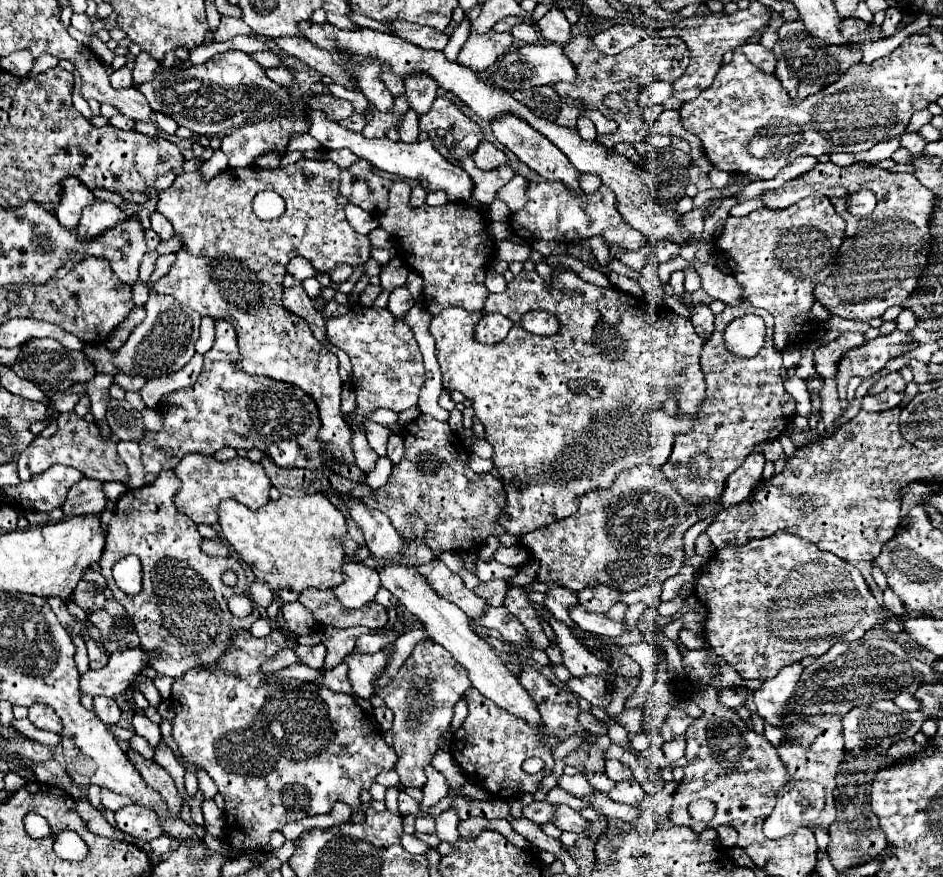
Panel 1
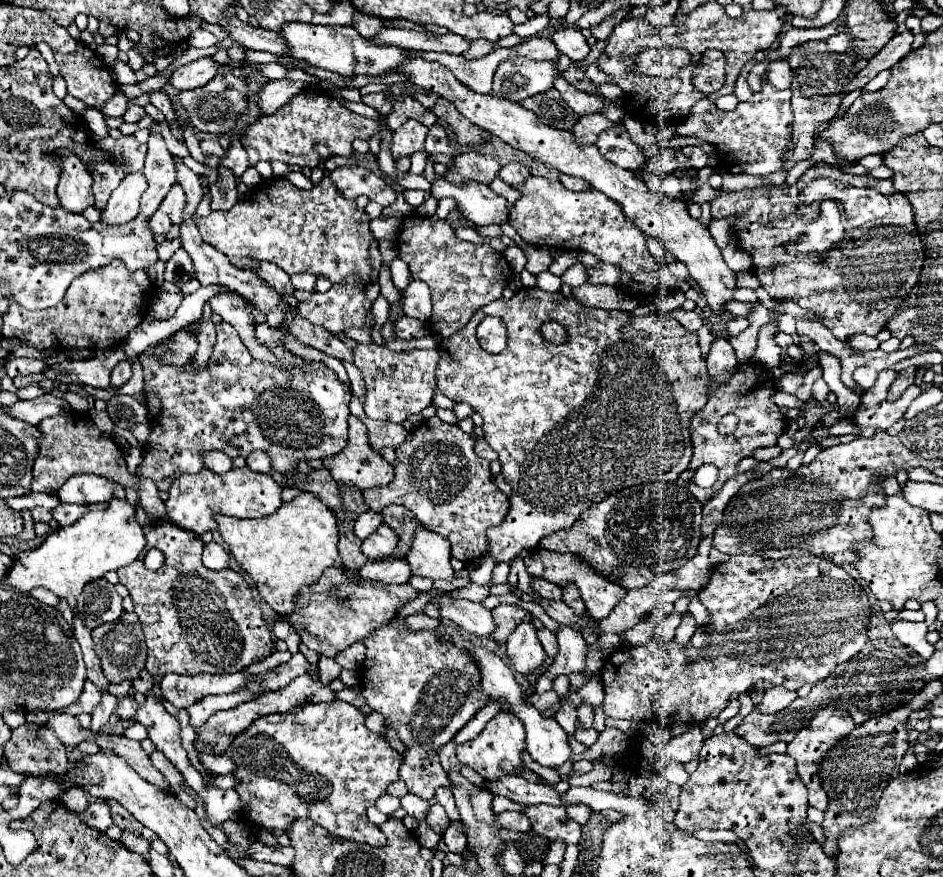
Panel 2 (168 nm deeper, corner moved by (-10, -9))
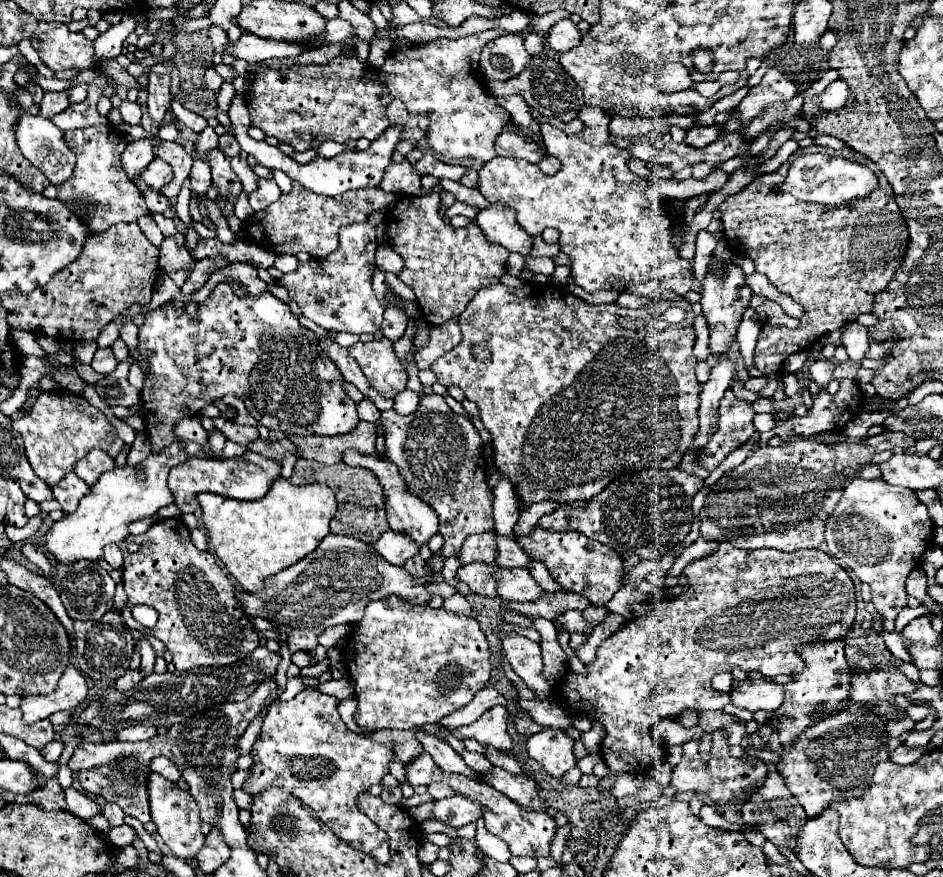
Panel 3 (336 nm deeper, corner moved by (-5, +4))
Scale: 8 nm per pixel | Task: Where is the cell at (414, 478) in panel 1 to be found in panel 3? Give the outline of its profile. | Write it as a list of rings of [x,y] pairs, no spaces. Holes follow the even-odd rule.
[[[432,394],[420,400],[414,414],[400,416],[394,410],[386,410],[380,414],[380,422],[386,432],[384,458],[400,468],[400,476],[404,476],[410,492],[416,492],[420,500],[428,500],[440,518],[440,532],[444,536],[440,554],[444,558],[458,554],[470,534],[494,528],[494,492],[486,484],[482,440],[468,418],[456,414],[442,396]]]

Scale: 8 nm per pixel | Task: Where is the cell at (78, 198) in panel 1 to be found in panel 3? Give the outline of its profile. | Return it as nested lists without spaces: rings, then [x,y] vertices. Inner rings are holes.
[[[22,114],[22,116],[18,118],[16,140],[18,140],[18,146],[20,146],[22,154],[24,154],[54,186],[64,184],[64,182],[68,182],[68,180],[72,178],[72,170],[74,170],[74,164],[76,164],[76,156],[74,156],[74,152],[66,146],[64,132],[60,132],[60,128],[56,128],[50,118]]]

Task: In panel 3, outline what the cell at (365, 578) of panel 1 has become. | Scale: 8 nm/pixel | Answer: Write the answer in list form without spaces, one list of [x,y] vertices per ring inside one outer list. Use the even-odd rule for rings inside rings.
[[[392,530],[384,532],[372,546],[376,548],[376,552],[380,552],[380,556],[384,556],[384,560],[388,560],[394,566],[402,566],[408,558],[418,554],[418,546],[408,536]]]

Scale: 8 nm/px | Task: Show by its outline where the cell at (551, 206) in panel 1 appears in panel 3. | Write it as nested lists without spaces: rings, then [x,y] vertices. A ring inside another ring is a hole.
[[[588,104],[578,112],[577,116],[585,124],[584,130],[568,136],[568,162],[564,162],[558,174],[544,174],[536,164],[528,164],[526,160],[512,158],[496,158],[496,162],[510,162],[512,168],[508,172],[508,194],[506,184],[500,186],[500,170],[490,172],[490,162],[480,170],[478,190],[490,202],[504,202],[516,210],[518,224],[530,234],[542,234],[544,228],[552,226],[560,230],[560,250],[572,258],[572,278],[578,286],[588,292],[596,290],[618,290],[632,292],[640,296],[660,296],[664,290],[672,290],[684,296],[692,288],[692,264],[682,260],[676,248],[670,242],[672,220],[664,208],[664,196],[654,190],[648,180],[636,176],[628,168],[628,160],[632,158],[630,150],[622,150],[612,144],[608,124],[610,116],[604,116],[600,108],[590,108]]]

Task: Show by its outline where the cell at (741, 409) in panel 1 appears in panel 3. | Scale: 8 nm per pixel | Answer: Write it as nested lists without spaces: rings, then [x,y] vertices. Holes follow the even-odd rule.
[[[728,390],[724,394],[724,398],[720,400],[718,414],[720,414],[718,430],[712,434],[712,438],[708,440],[704,450],[700,450],[696,454],[696,464],[710,470],[710,472],[734,448],[744,444],[756,432],[754,422],[752,422],[754,420],[752,404],[738,400],[732,390]]]

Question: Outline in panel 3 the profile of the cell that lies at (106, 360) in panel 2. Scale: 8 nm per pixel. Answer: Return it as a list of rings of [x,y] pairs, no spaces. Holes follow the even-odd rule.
[[[98,348],[92,360],[92,368],[100,374],[110,374],[116,368],[116,358],[112,354],[112,348]]]

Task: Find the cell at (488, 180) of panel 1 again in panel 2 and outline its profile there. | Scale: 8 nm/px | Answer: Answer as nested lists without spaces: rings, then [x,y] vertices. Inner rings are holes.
[[[507,163],[503,165],[503,169],[499,171],[499,177],[507,183],[507,185],[521,185],[521,181],[525,181],[525,177],[531,175],[531,169],[521,165],[521,163]]]

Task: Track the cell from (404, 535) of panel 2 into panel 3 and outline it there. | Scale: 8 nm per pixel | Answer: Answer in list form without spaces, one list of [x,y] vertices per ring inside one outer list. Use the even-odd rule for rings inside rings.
[[[300,458],[294,466],[294,474],[292,474],[290,482],[292,484],[326,484],[328,488],[334,490],[336,500],[338,500],[338,512],[330,522],[332,534],[356,536],[358,540],[364,540],[370,544],[382,532],[388,530],[386,508],[384,508],[384,490],[380,488],[380,482],[376,480],[376,476],[372,476],[372,472],[368,472],[366,468],[350,468],[344,462],[326,466],[320,462]]]

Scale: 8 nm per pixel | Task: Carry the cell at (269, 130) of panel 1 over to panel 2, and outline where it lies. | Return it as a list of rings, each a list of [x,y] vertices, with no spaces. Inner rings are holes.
[[[307,87],[301,93],[297,93],[289,103],[277,109],[271,117],[255,121],[247,135],[241,139],[243,149],[249,155],[249,163],[255,165],[257,161],[283,161],[287,165],[299,165],[299,167],[317,167],[321,161],[343,155],[351,157],[351,143],[355,139],[369,141],[371,137],[377,137],[381,141],[381,127],[385,125],[385,117],[381,119],[369,119],[361,117],[347,107],[341,107],[329,93],[317,87]]]

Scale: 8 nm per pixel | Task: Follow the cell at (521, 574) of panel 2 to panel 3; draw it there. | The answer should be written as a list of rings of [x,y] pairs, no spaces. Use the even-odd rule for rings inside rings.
[[[500,476],[500,482],[494,488],[494,530],[498,536],[514,536],[514,526],[518,522],[518,498],[514,494],[514,486],[506,476]]]

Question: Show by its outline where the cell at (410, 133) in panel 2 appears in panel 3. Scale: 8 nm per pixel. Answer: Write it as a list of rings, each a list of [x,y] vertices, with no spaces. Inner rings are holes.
[[[234,98],[228,116],[230,116],[232,128],[234,128],[234,136],[236,136],[238,144],[240,144],[240,148],[246,154],[252,154],[262,166],[266,166],[266,168],[278,168],[288,178],[300,182],[304,188],[308,188],[308,190],[312,190],[316,194],[324,194],[324,196],[340,196],[340,194],[344,194],[348,190],[356,190],[356,188],[376,188],[380,184],[386,168],[392,164],[392,152],[394,152],[396,144],[402,140],[402,130],[404,130],[402,124],[390,126],[382,136],[378,136],[370,144],[368,150],[362,150],[362,152],[346,152],[346,154],[338,154],[338,156],[333,158],[316,158],[314,162],[302,166],[294,158],[286,156],[280,148],[274,148],[274,146],[270,146],[266,142],[258,142],[258,140],[254,140],[248,134],[250,116],[248,116],[248,110],[246,110],[244,100]]]

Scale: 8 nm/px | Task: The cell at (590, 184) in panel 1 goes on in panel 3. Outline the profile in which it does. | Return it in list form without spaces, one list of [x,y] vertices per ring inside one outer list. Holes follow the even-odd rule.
[[[544,156],[544,160],[540,160],[538,166],[540,166],[540,170],[546,172],[546,174],[556,174],[556,172],[562,168],[560,160],[556,160],[554,156]]]

